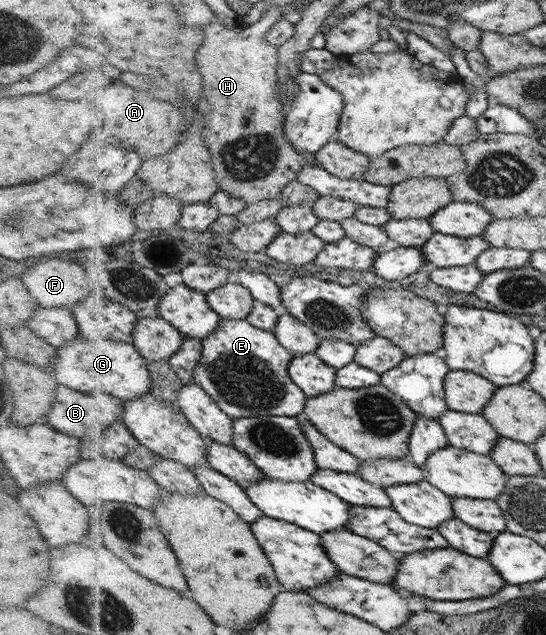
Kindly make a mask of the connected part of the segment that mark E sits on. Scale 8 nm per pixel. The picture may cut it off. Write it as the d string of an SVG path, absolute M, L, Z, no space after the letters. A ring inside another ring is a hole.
M224 318L219 330L213 332L204 344L195 382L202 385L230 416L300 417L306 412L307 392L291 379L291 361L296 354L280 342L275 332L262 330L248 319Z

